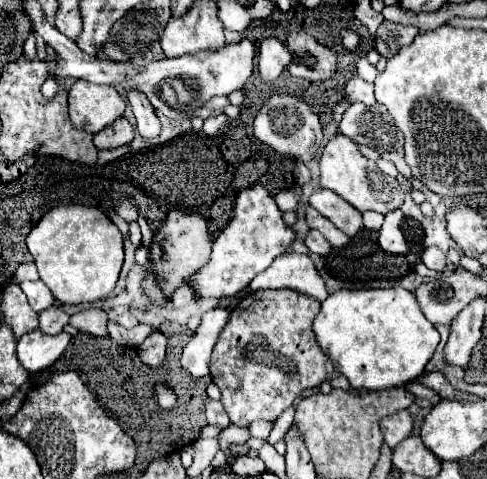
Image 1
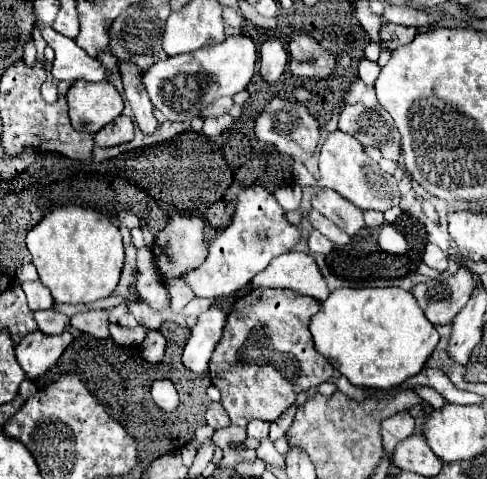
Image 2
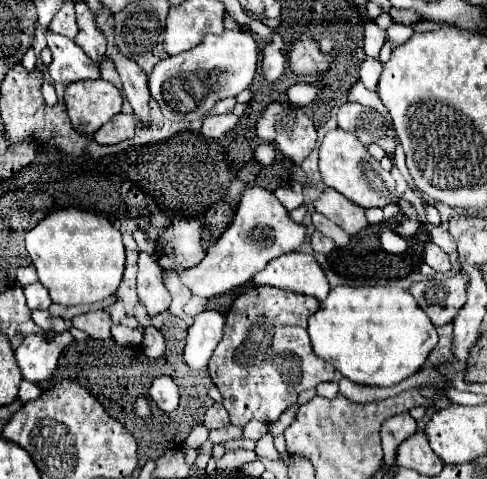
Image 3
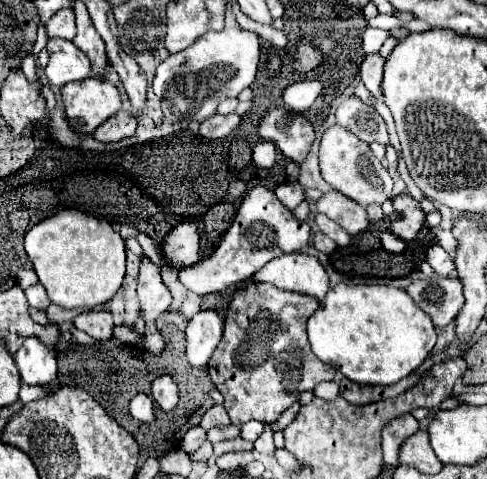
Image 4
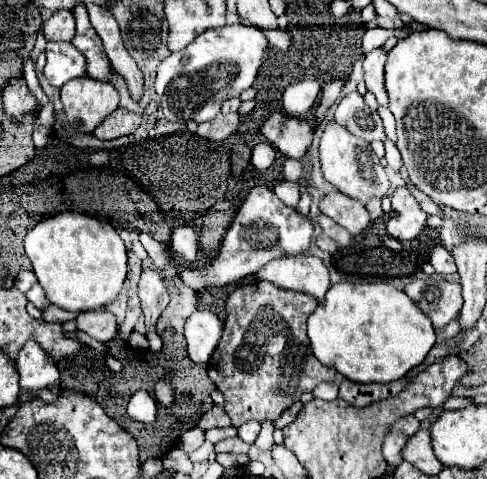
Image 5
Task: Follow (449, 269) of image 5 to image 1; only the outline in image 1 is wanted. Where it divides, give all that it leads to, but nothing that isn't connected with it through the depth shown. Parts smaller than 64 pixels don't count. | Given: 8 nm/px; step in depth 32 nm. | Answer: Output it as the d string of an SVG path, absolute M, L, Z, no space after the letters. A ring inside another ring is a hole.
M430 246L424 250L422 254L422 262L430 268L430 270L436 270L436 272L442 272L446 268L446 254L436 248L436 246Z

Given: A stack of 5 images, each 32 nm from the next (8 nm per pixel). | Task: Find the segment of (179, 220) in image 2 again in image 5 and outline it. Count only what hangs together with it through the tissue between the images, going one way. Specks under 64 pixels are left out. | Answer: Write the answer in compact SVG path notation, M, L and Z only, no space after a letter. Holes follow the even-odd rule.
M180 226L170 238L170 246L176 252L176 258L192 262L198 254L198 236L192 226Z

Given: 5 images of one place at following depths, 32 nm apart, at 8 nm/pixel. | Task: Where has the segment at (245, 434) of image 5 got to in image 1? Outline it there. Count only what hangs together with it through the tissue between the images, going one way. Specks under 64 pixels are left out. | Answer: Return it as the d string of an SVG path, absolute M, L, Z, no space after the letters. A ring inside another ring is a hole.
M254 420L254 422L248 426L250 436L262 438L262 440L266 440L266 438L268 438L270 428L272 428L272 422L268 422L268 420Z

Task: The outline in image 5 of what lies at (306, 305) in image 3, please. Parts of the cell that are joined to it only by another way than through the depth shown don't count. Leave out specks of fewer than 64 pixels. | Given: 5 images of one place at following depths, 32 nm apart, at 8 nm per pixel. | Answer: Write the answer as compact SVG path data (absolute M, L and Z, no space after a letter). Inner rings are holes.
M268 280L238 286L226 298L222 340L208 364L208 376L226 398L232 426L250 420L276 420L304 392L322 382L334 382L336 370L320 364L310 350L306 318L316 308L314 296L276 288Z

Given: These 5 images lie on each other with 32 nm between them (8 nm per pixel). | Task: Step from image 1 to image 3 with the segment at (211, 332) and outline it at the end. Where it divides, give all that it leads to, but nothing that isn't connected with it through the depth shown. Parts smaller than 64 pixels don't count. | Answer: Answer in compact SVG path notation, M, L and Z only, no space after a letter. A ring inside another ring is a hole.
M204 310L188 326L184 360L194 370L206 370L208 360L222 338L224 316L218 310Z

